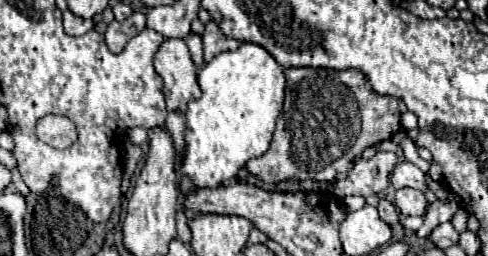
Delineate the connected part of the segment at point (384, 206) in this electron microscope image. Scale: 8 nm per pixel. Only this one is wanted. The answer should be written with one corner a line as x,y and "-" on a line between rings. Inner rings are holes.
381,199
379,201
379,205
377,205
377,209
379,209
379,217
387,223
387,225
395,225
397,223
397,219
399,219
399,215
397,215
397,209
395,209
395,205
393,203
389,203
387,199

